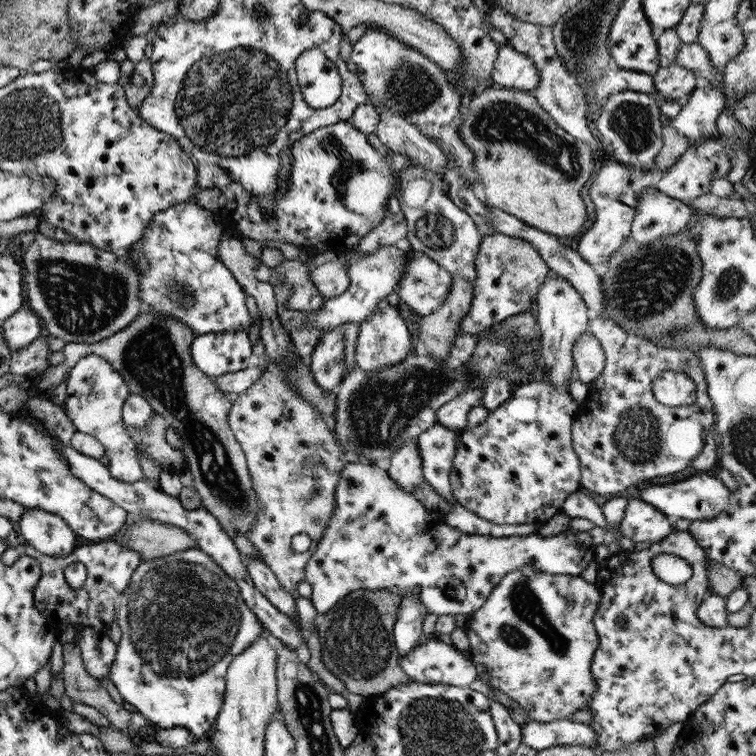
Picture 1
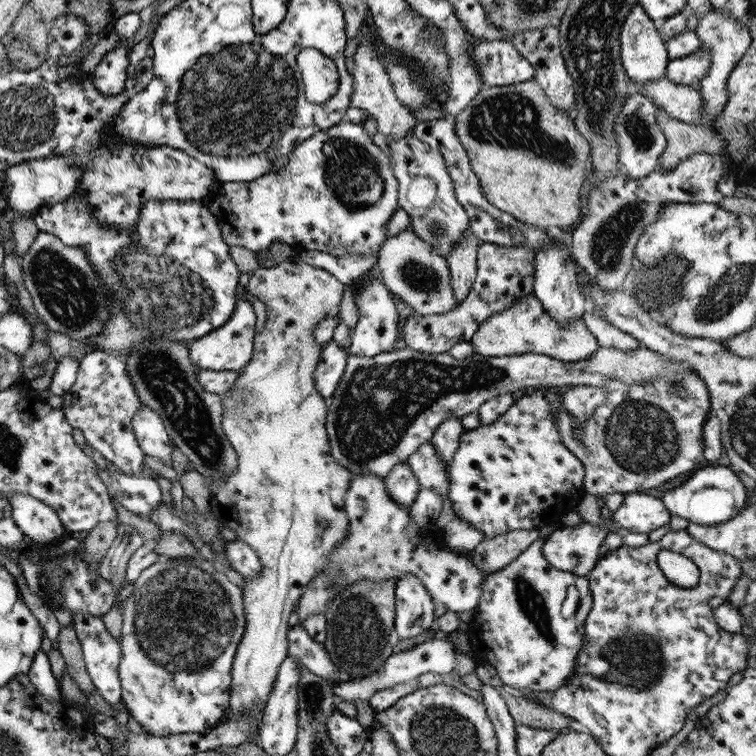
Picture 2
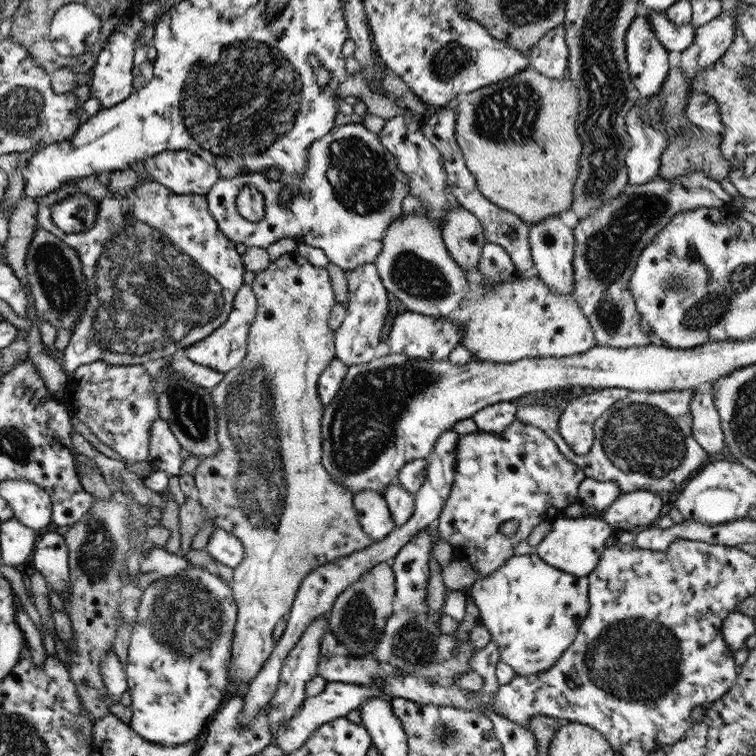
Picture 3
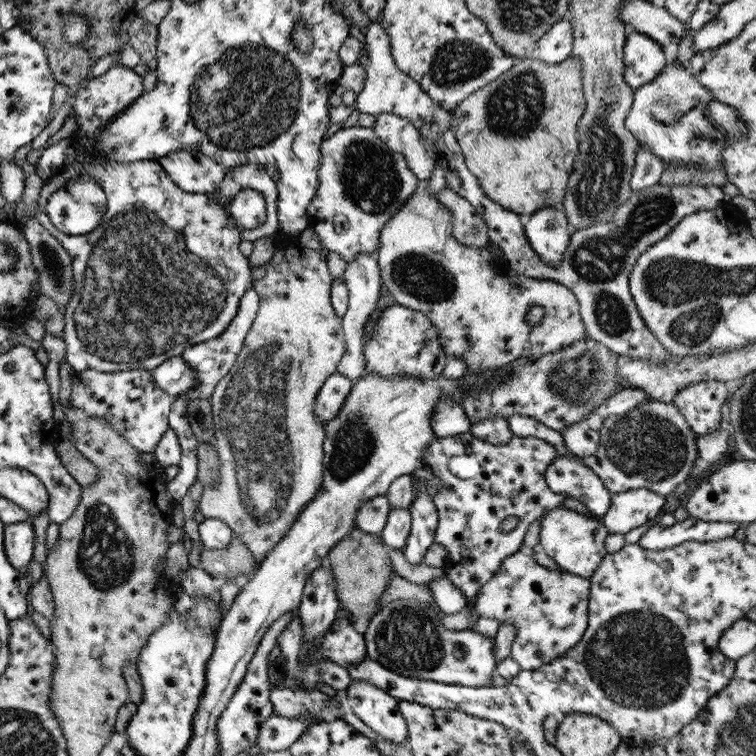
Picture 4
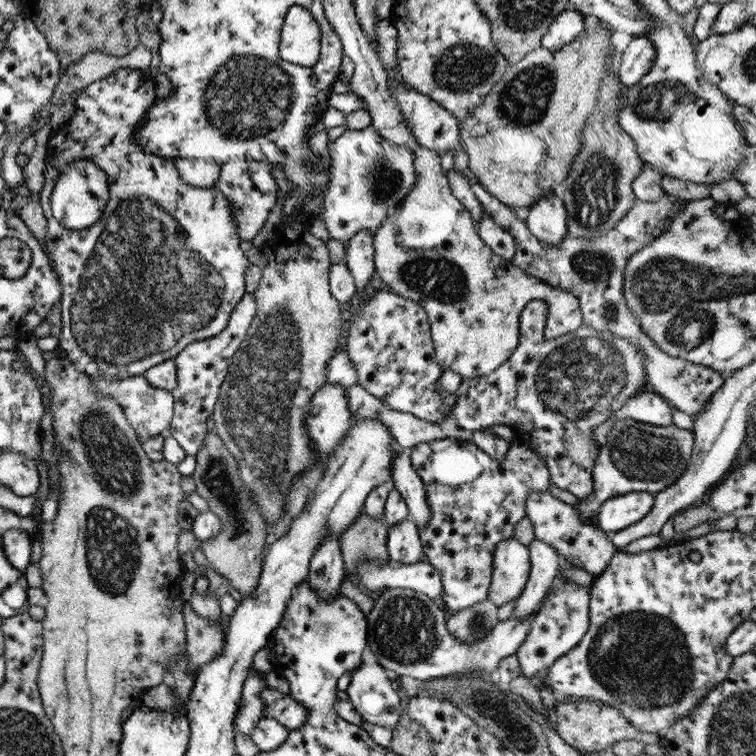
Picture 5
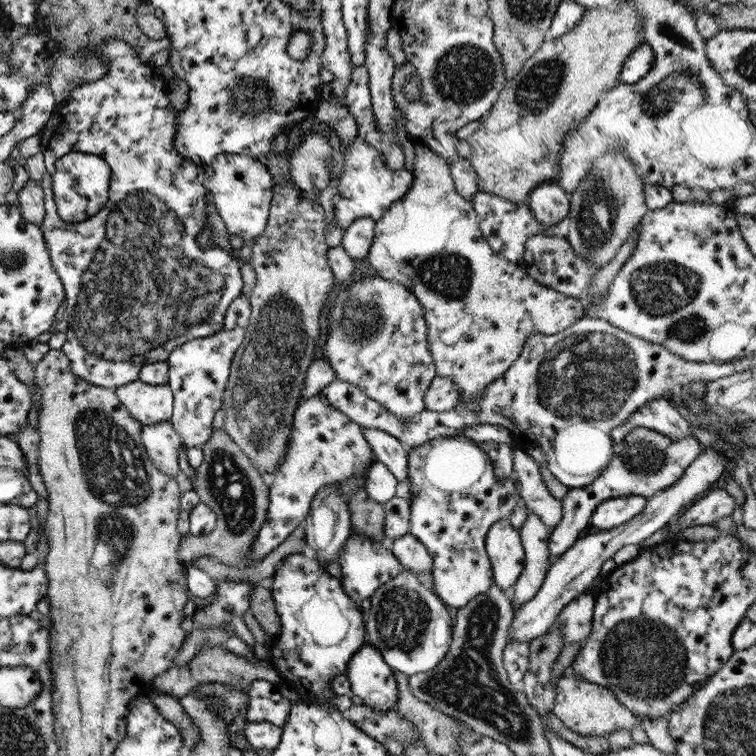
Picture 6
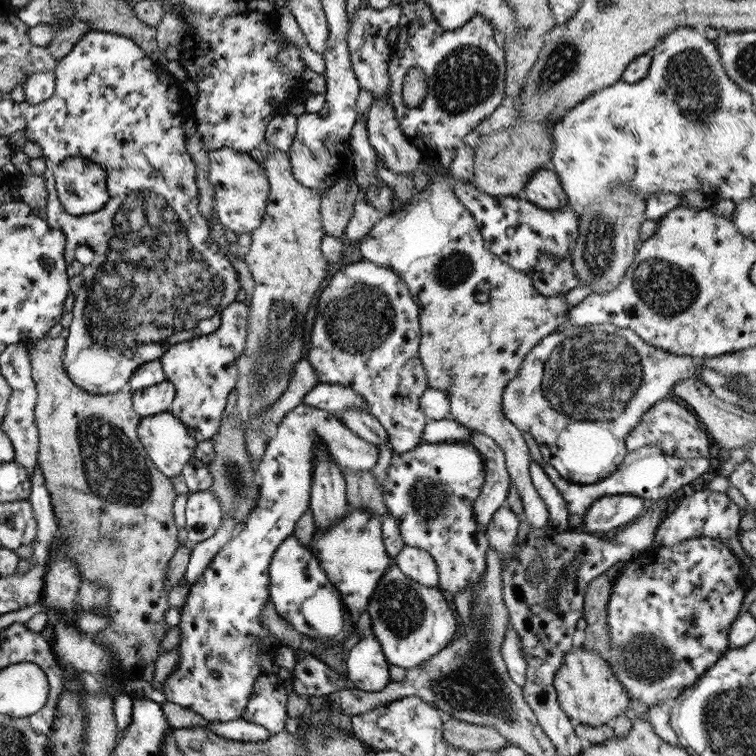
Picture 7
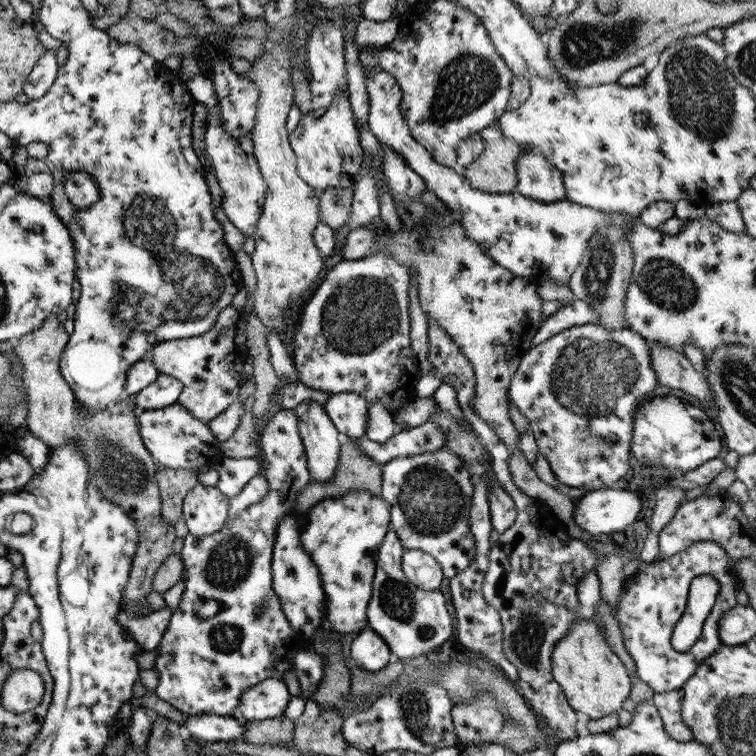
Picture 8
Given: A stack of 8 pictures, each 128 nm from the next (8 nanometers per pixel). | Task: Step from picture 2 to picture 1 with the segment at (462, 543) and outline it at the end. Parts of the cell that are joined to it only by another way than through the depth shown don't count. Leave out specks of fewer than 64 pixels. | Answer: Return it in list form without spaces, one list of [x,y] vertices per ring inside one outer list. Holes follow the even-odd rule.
[[[435,421],[434,424],[424,432],[418,435],[417,451],[419,451],[419,459],[421,459],[422,480],[427,481],[433,490],[437,491],[437,495],[445,497],[447,503],[451,503],[451,510],[443,515],[443,521],[447,525],[461,531],[461,533],[469,533],[490,537],[506,537],[513,535],[531,535],[536,532],[538,526],[535,524],[493,524],[487,520],[483,520],[475,516],[472,512],[466,511],[463,506],[457,504],[457,500],[453,498],[448,480],[448,472],[452,466],[452,458],[455,452],[455,442],[459,442],[461,431],[450,430]]]

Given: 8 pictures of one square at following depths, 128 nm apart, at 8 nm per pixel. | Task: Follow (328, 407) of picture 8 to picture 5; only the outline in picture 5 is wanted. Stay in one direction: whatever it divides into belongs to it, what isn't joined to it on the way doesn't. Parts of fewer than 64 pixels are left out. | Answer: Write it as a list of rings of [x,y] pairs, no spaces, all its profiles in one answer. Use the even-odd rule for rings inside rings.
[[[395,446],[395,454],[391,458],[391,468],[389,468],[389,478],[407,506],[407,519],[412,520],[418,532],[421,532],[429,524],[431,511],[427,507],[427,497],[425,497],[425,487],[423,481],[413,469],[408,456],[408,451]]]

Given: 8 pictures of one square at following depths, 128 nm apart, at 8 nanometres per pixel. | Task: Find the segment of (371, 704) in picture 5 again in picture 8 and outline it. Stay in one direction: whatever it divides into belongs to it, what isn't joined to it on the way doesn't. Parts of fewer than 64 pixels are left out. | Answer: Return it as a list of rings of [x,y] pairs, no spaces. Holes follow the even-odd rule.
[[[368,627],[357,632],[351,641],[350,657],[359,668],[372,673],[378,672],[393,660],[391,652],[389,652],[389,648],[383,642],[382,637]]]

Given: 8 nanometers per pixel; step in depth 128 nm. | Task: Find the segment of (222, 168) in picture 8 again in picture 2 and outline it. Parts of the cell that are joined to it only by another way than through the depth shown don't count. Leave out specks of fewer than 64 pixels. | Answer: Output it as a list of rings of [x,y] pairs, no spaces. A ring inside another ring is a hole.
[[[343,120],[325,130],[313,133],[309,138],[295,145],[287,164],[275,173],[269,172],[265,176],[249,182],[213,182],[210,186],[209,194],[203,199],[203,203],[205,207],[207,207],[207,210],[211,211],[211,215],[213,215],[213,218],[217,221],[221,238],[223,238],[223,242],[226,242],[228,246],[237,245],[253,252],[259,252],[265,251],[266,248],[273,243],[283,243],[292,247],[299,246],[305,251],[314,250],[327,252],[329,244],[331,244],[331,246],[341,244],[343,248],[347,250],[347,253],[358,253],[359,251],[361,255],[365,253],[371,253],[371,255],[373,255],[379,246],[381,246],[383,240],[385,240],[385,223],[387,223],[387,219],[391,217],[395,206],[398,206],[397,190],[398,183],[392,173],[390,157],[388,157],[382,149],[373,144],[373,141],[367,136],[365,129],[363,129],[361,125]]]

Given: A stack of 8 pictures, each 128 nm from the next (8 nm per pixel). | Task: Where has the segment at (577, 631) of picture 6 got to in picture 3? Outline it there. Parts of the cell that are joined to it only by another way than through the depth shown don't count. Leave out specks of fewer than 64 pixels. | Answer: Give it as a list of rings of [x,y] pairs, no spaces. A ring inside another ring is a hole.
[[[538,553],[511,556],[488,576],[479,577],[468,588],[477,607],[479,622],[489,632],[489,640],[497,646],[499,663],[507,664],[516,676],[533,676],[549,670],[557,658],[575,639],[575,633],[588,608],[586,577],[573,577],[545,564]]]

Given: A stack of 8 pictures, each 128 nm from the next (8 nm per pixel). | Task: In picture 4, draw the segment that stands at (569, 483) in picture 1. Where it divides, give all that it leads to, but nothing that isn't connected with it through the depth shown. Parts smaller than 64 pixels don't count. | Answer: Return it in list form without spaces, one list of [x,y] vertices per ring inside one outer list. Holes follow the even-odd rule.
[[[469,433],[456,436],[435,438],[425,446],[421,454],[421,466],[429,467],[431,475],[437,479],[437,494],[433,496],[437,526],[433,534],[433,542],[441,544],[447,551],[442,569],[447,580],[459,588],[465,597],[465,604],[475,604],[475,593],[485,581],[493,577],[500,568],[501,560],[520,550],[525,530],[533,521],[539,521],[541,514],[548,509],[557,508],[565,500],[565,493],[554,493],[549,490],[544,474],[553,458],[556,448],[535,436],[511,436],[509,441],[501,445],[489,444],[477,439]],[[507,516],[517,519],[516,526],[507,533],[501,532],[500,525]]]

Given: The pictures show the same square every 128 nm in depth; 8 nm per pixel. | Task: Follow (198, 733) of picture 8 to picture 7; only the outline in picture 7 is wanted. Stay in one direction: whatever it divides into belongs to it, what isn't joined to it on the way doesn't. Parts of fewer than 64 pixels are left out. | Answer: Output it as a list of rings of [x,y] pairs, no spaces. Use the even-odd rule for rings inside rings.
[[[241,718],[227,720],[227,722],[207,721],[207,728],[219,737],[235,741],[265,742],[269,736],[273,735],[265,727]]]

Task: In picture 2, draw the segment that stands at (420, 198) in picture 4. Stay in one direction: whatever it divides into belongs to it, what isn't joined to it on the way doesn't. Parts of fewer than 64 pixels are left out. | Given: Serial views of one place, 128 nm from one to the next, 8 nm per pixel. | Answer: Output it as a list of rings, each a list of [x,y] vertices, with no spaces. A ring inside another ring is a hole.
[[[411,226],[399,234],[385,238],[376,250],[376,266],[381,283],[399,300],[410,306],[416,315],[435,315],[453,310],[458,306],[454,300],[448,264],[429,244],[413,234]],[[532,294],[520,299],[512,308],[493,314],[480,325],[469,341],[474,353],[480,356],[501,357],[531,353],[564,362],[588,360],[599,348],[595,337],[583,325],[582,318],[567,327],[559,327],[548,318]]]

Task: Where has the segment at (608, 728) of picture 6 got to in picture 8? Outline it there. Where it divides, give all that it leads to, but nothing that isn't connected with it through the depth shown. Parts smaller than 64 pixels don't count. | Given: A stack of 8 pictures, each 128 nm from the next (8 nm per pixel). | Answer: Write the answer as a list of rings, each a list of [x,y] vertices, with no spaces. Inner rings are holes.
[[[593,616],[589,620],[575,620],[567,636],[553,646],[550,666],[551,674],[559,684],[567,704],[591,720],[621,710],[621,704],[629,696],[632,687],[632,679],[628,676],[623,662],[607,646],[601,634],[601,626],[595,623]]]

